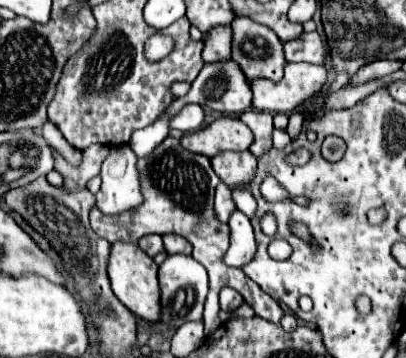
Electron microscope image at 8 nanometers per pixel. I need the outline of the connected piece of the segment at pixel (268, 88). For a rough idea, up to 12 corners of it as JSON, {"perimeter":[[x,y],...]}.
{"perimeter":[[286,63],[282,81],[252,81],[258,111],[288,113],[326,83],[326,69]]}

